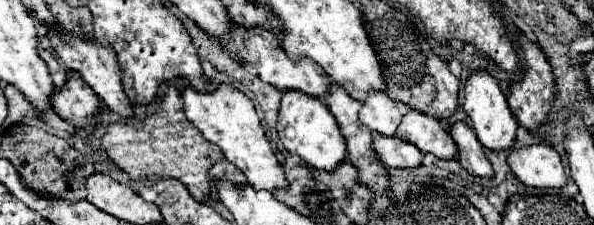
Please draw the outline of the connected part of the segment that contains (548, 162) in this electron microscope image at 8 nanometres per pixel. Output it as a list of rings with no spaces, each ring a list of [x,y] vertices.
[[[546,145],[514,149],[508,155],[508,165],[526,187],[562,189],[568,181],[560,155]]]

